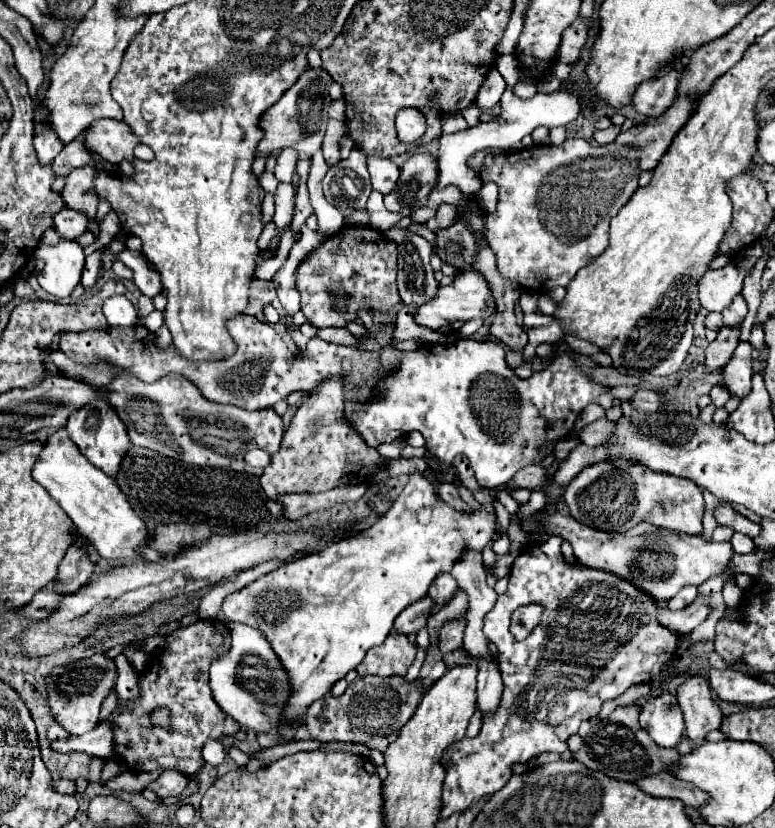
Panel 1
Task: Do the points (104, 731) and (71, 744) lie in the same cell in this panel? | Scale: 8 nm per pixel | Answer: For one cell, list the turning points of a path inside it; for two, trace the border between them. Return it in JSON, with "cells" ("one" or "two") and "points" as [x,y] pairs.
{"cells":"one","points":[[87,738]]}

